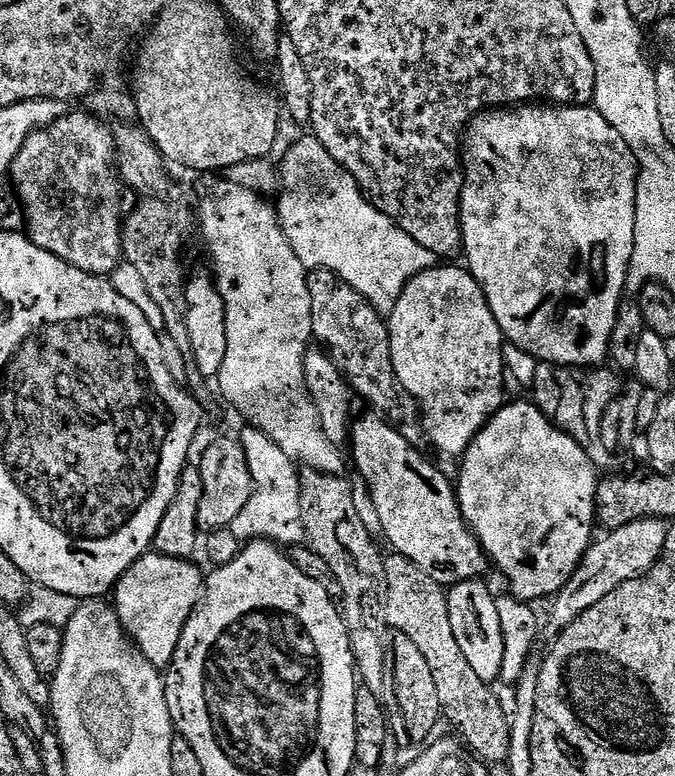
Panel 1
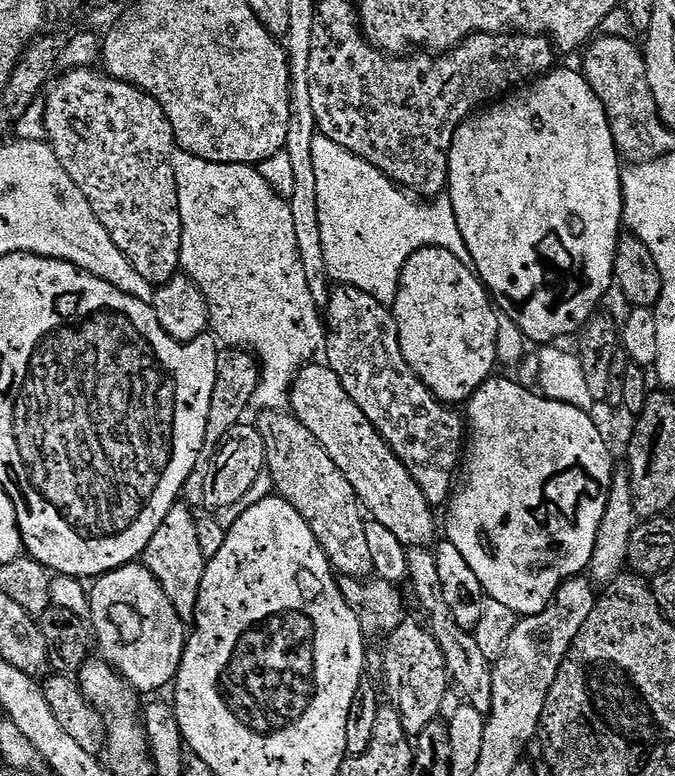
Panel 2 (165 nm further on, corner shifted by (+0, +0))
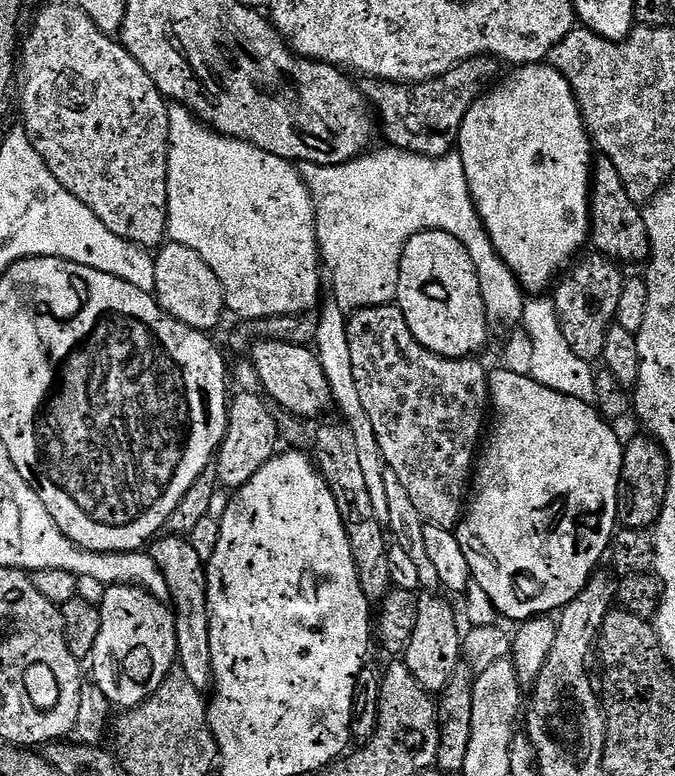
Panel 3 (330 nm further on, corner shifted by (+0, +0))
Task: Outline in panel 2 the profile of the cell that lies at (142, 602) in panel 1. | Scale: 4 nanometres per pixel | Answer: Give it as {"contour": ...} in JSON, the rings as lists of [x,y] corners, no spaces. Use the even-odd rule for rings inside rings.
{"contour":[[[133,562],[107,572],[93,584],[89,595],[90,627],[99,655],[137,693],[156,692],[167,684],[169,687],[182,662],[186,626],[178,618],[178,610],[170,606],[158,578],[143,563]]]}

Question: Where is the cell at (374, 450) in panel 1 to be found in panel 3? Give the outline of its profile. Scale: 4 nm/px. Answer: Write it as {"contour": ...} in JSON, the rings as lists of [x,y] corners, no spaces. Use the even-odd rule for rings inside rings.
{"contour":[[[262,340],[252,345],[250,359],[258,370],[258,378],[262,382],[267,399],[273,405],[281,404],[288,414],[296,418],[320,416],[330,408],[331,388],[327,384],[326,374],[319,364],[319,358],[311,347]]]}

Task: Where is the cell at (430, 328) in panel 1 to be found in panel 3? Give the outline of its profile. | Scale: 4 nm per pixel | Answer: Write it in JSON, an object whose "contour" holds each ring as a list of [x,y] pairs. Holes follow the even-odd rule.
{"contour":[[[419,232],[406,242],[402,262],[398,270],[398,294],[395,303],[406,318],[406,326],[410,326],[410,334],[426,350],[450,360],[462,360],[477,355],[476,351],[488,340],[490,329],[489,313],[484,311],[484,299],[480,293],[478,274],[474,270],[474,262],[470,254],[466,254],[466,246],[445,232]]]}

